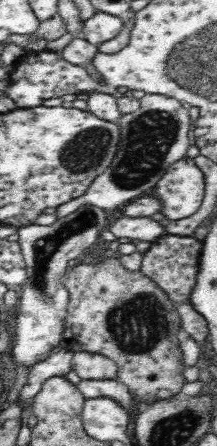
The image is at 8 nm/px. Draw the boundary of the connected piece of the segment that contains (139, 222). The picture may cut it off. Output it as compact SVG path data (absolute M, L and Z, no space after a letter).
M120 216L108 229L118 238L126 237L132 241L150 241L151 243L163 236L165 226L148 217L124 217Z

